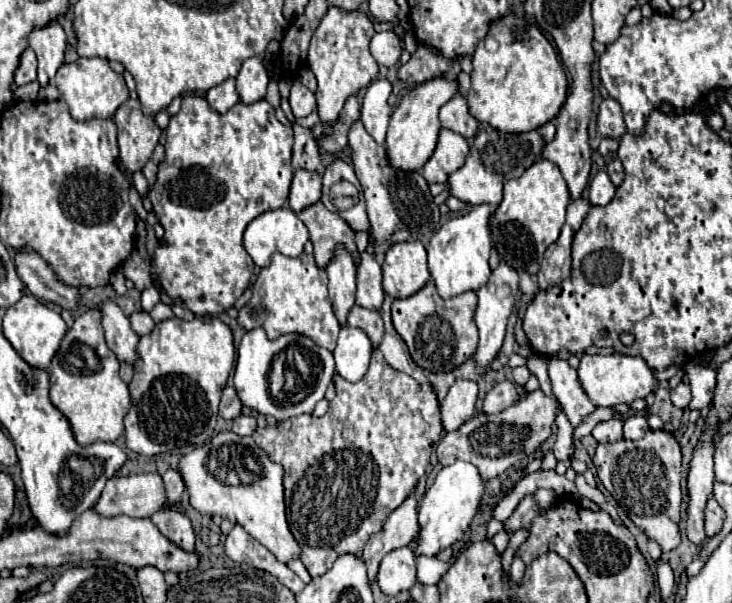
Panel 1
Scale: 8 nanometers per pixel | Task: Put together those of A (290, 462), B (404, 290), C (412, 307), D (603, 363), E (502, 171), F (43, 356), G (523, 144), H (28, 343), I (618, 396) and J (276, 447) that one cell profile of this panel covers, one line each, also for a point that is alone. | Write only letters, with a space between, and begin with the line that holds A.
A J
B
C
D I
E G
F H

